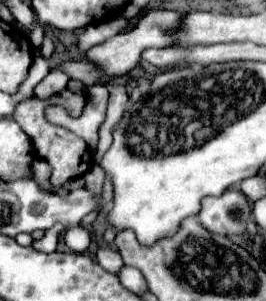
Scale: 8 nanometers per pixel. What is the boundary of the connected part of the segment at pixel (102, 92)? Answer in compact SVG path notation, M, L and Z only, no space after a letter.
M96 83L86 89L86 105L78 119L66 119L62 123L66 129L80 135L92 151L96 151L98 143L98 127L106 119L106 103L108 103L108 89L104 83Z

